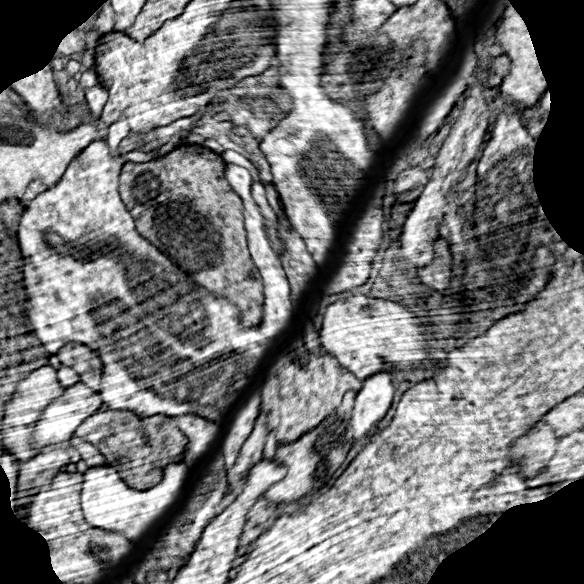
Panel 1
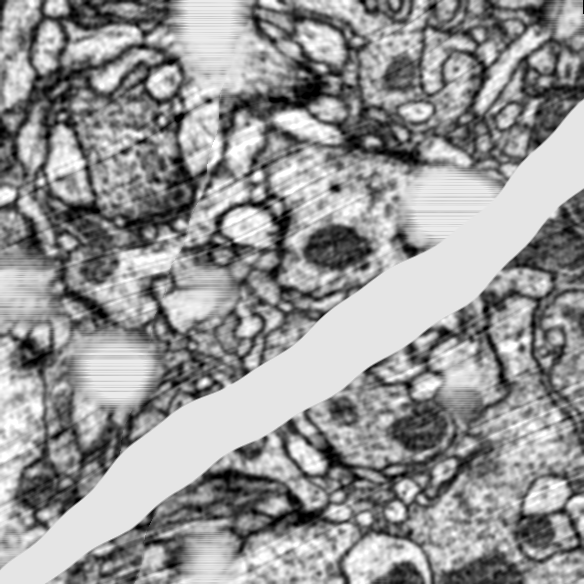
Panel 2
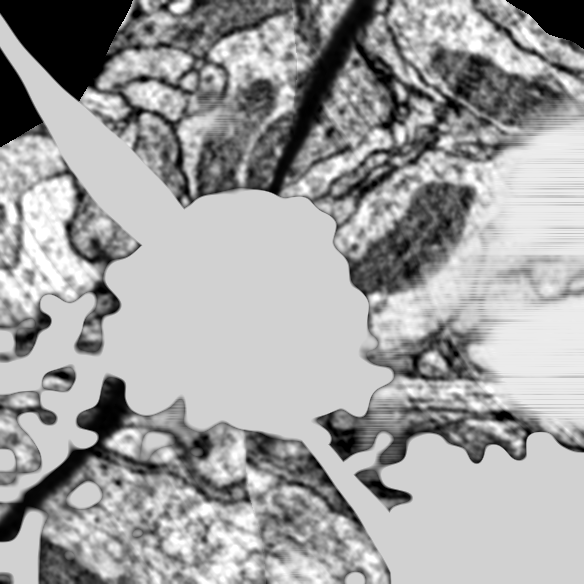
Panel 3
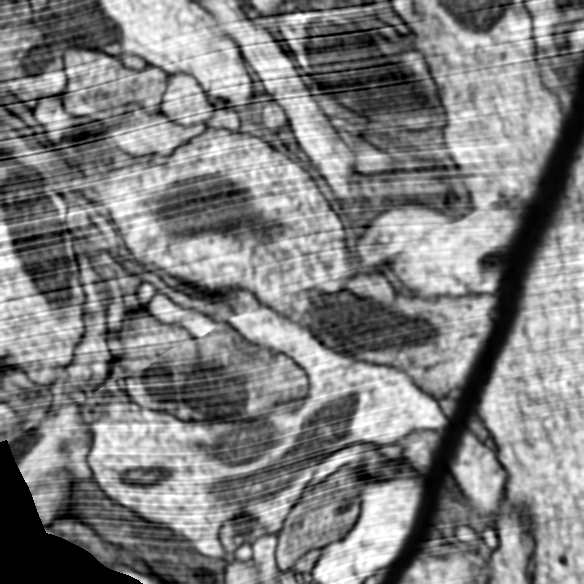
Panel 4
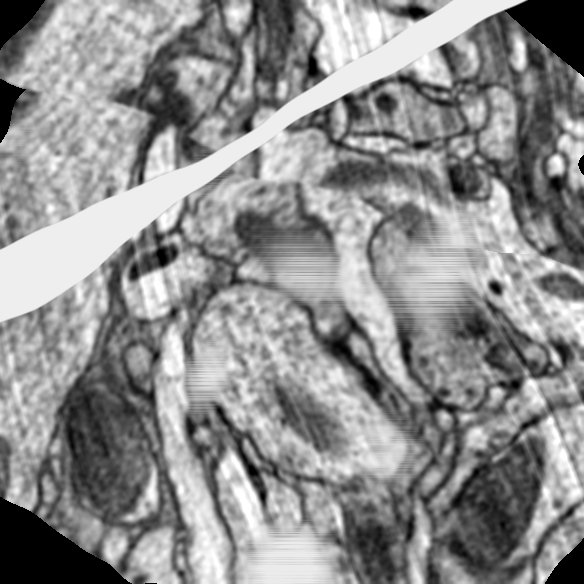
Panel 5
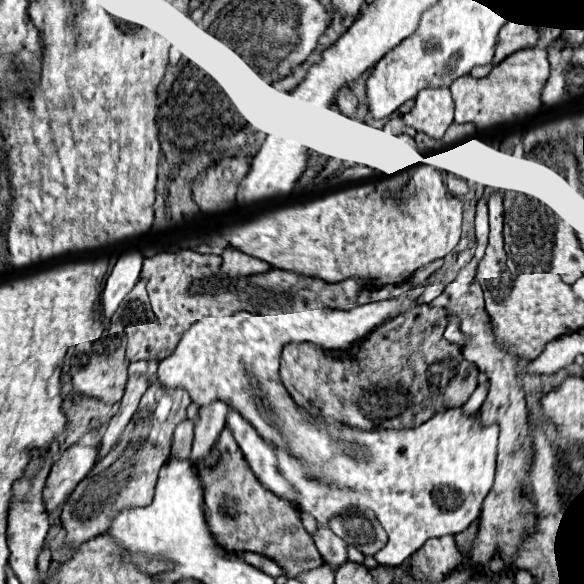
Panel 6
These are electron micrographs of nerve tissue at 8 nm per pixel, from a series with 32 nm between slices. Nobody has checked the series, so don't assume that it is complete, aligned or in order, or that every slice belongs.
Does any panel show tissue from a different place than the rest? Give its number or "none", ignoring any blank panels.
2

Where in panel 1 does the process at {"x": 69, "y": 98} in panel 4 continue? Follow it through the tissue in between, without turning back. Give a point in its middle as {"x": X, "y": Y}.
{"x": 428, "y": 17}

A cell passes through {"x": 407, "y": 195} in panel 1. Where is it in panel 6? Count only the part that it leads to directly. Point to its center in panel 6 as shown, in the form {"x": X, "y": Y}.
{"x": 346, "y": 101}

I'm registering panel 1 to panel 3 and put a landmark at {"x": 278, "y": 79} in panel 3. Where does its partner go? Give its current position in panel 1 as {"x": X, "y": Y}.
{"x": 91, "y": 291}

